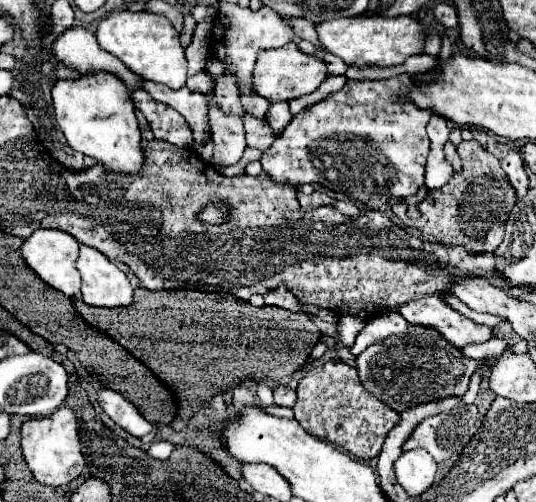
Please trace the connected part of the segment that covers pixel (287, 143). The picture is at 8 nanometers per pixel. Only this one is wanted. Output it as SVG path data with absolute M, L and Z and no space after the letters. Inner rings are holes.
M397 75L383 81L347 81L343 89L331 93L327 99L291 119L285 133L275 139L267 151L263 151L263 171L271 175L275 183L291 183L293 187L317 183L335 193L347 195L353 201L361 201L371 209L389 203L389 199L405 199L415 195L425 177L425 161L429 155L429 137L425 125L433 113L411 103L395 101L399 89L409 81L409 75Z

